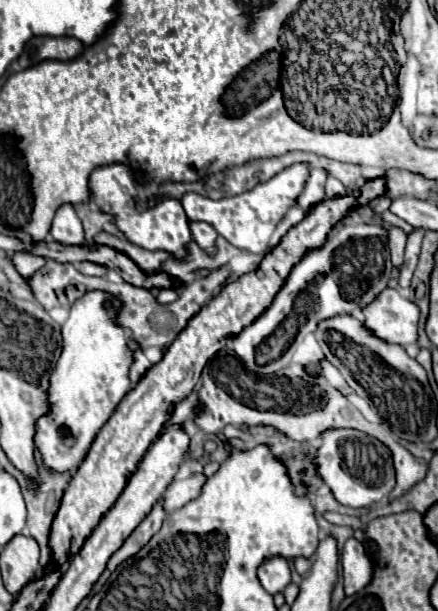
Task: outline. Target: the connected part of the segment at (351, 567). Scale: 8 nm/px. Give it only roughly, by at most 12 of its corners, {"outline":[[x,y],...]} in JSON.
{"outline":[[351,537],[341,555],[345,595],[371,581],[371,559]]}

